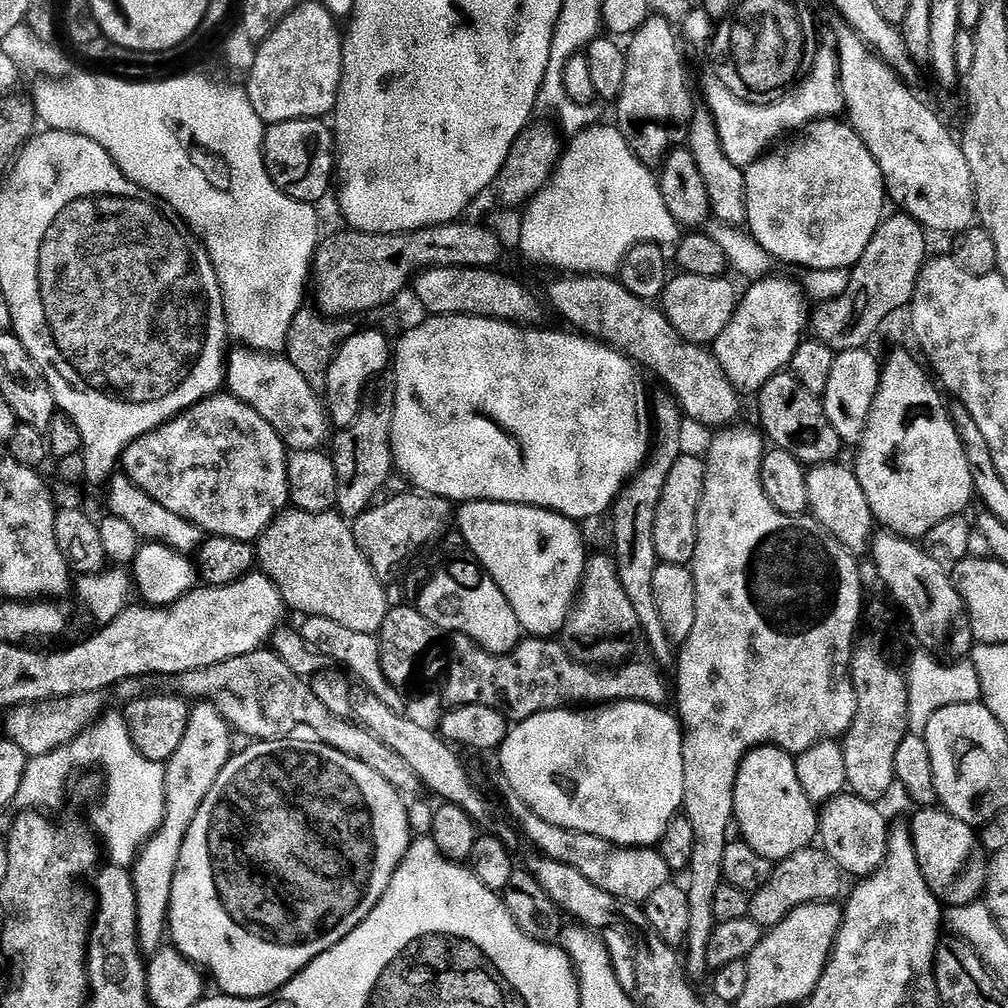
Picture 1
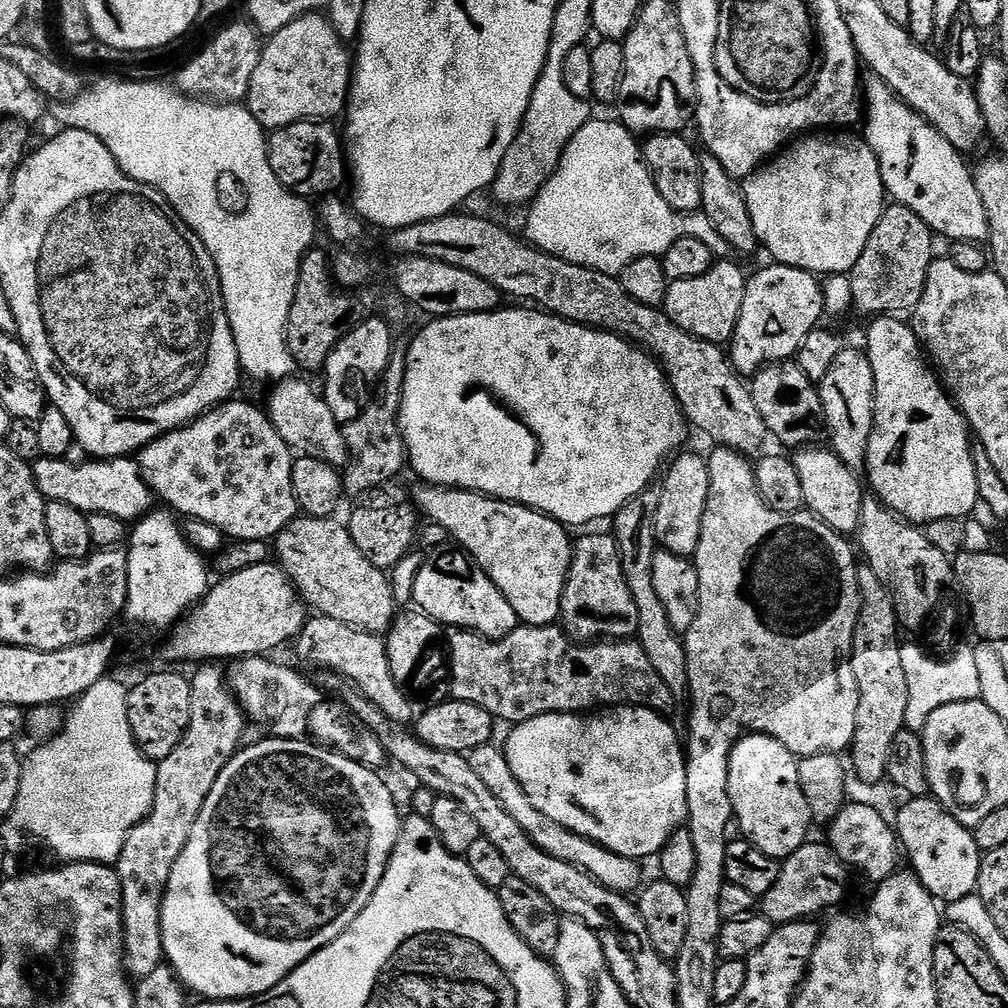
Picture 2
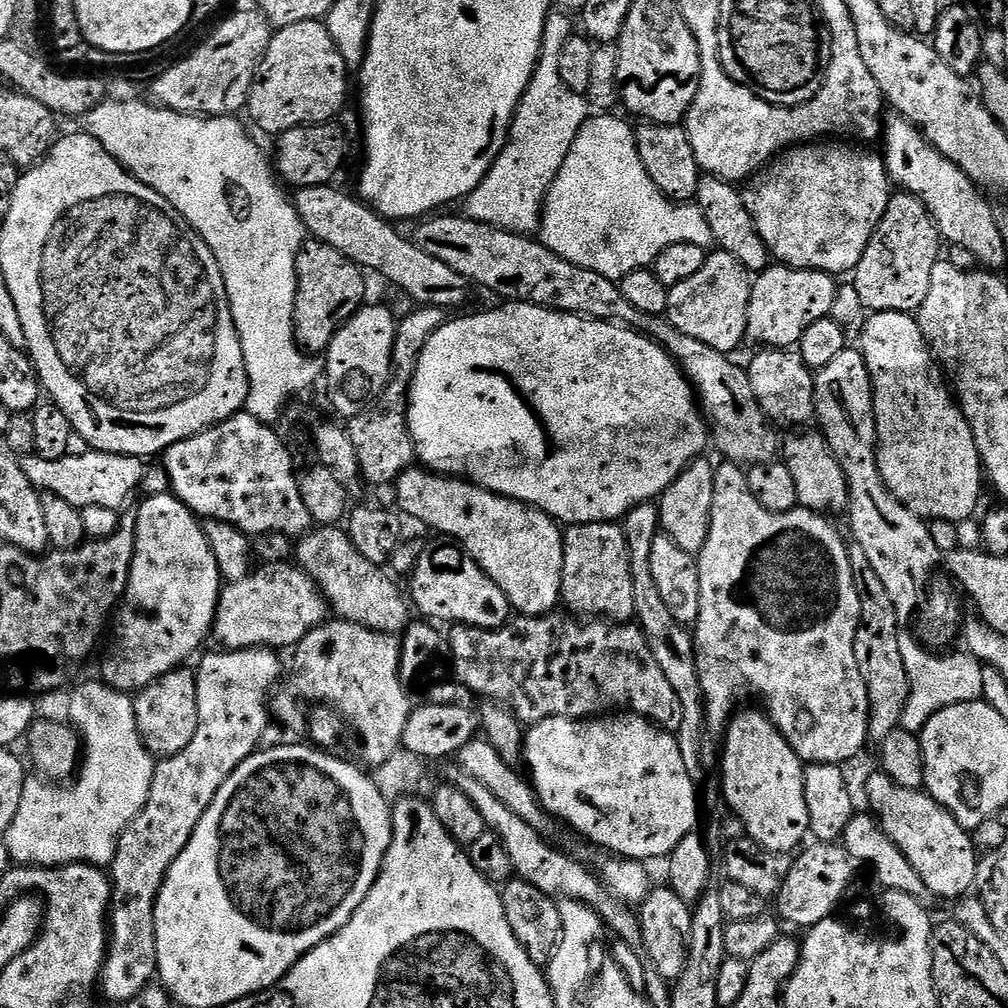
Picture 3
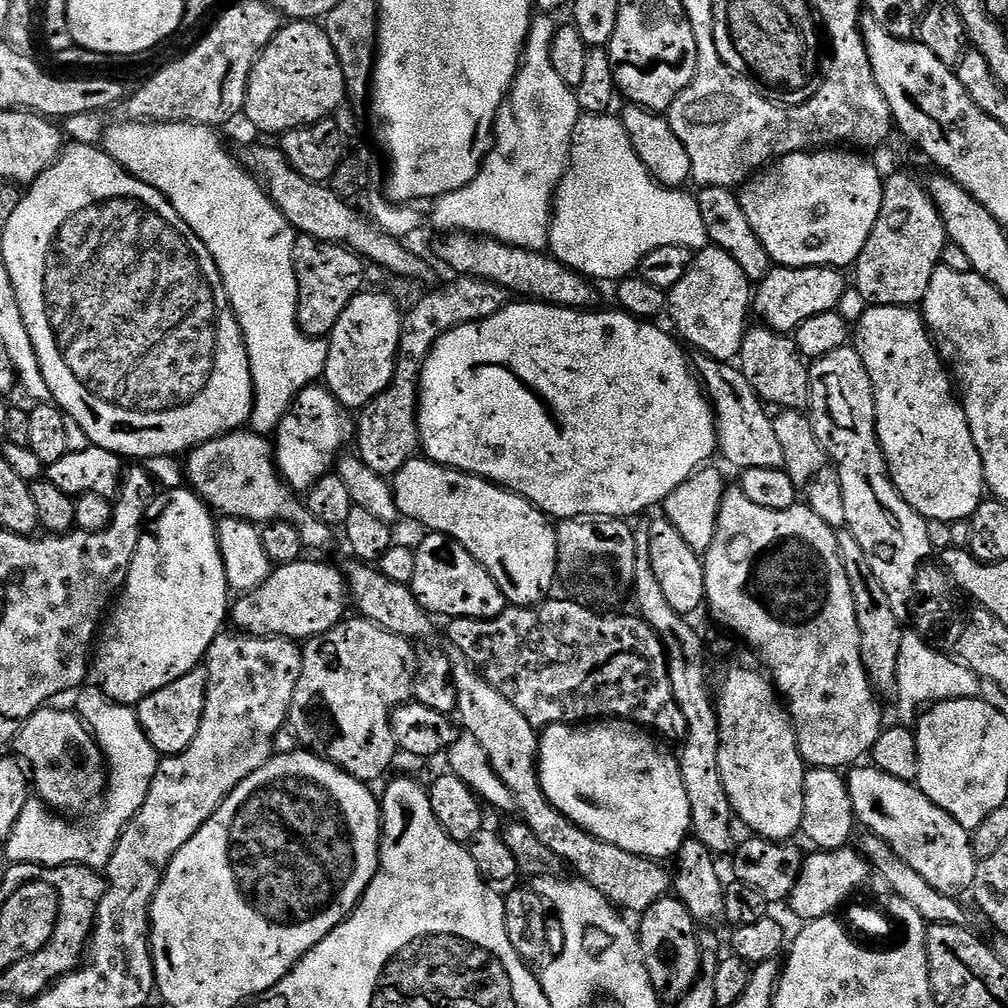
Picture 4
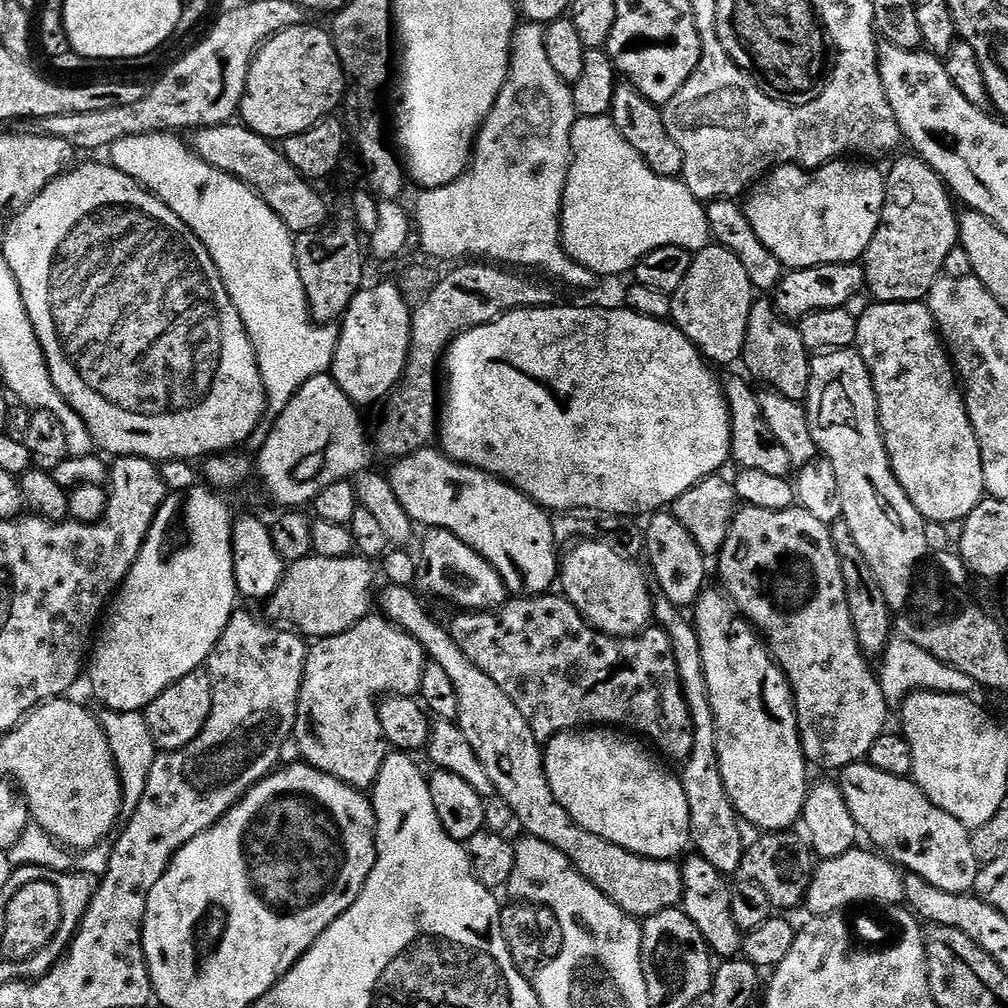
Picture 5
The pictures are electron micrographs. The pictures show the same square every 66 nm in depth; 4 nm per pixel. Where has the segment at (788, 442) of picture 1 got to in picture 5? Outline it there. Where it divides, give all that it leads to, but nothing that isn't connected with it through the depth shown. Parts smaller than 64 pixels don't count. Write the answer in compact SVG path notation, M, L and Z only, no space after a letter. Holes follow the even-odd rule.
M760 298L753 303L750 326L746 330L742 364L748 367L747 375L753 381L761 380L771 391L791 400L807 401L812 356L806 342L802 342L799 327L785 316L781 316L771 299Z

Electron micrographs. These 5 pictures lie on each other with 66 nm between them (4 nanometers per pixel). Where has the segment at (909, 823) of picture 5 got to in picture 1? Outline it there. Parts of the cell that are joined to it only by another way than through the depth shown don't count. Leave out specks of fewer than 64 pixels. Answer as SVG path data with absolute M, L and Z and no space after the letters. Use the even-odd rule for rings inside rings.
M939 807L921 808L910 823L912 842L922 878L941 905L957 908L981 899L986 875L986 853L980 847L977 829Z

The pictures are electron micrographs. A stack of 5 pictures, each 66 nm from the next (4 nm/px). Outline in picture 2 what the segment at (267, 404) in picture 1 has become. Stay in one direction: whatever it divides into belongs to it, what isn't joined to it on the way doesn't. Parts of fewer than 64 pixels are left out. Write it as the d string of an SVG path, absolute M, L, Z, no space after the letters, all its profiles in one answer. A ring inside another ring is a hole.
M296 379L279 381L268 400L266 415L272 421L275 435L281 436L293 453L318 458L334 469L343 469L349 455L341 424L330 414L330 406L326 406L323 395L317 389L315 392L306 381Z

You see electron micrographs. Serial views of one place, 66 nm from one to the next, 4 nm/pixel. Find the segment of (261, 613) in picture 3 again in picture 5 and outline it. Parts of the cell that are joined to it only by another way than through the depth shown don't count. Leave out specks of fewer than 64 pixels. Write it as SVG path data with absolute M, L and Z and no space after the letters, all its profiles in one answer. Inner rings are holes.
M313 554L302 558L285 571L276 592L266 600L269 612L267 615L273 621L283 622L285 625L291 626L305 638L342 634L373 611L374 592L372 596L372 587L376 584L376 572L372 568L375 568L373 561L365 560L359 554L353 554L346 558L322 558Z

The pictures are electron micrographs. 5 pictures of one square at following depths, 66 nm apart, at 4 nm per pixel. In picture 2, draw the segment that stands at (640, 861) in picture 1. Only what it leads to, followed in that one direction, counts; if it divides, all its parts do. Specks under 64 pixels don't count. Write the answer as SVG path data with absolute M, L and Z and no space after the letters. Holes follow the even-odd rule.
M489 742L478 746L473 752L467 753L470 766L474 766L474 771L489 788L490 794L494 794L494 798L498 798L498 802L502 802L502 810L506 810L506 814L514 817L514 822L518 822L518 826L522 826L522 830L526 830L526 834L530 834L530 838L538 846L538 850L546 850L546 854L550 854L552 858L570 862L570 866L578 866L582 871L590 873L598 883L606 886L611 892L635 893L642 884L641 865L622 854L614 854L610 850L606 850L596 840L586 838L582 834L574 834L574 830L554 822L554 818L546 818L546 814L542 814L542 810L538 810L538 806L534 806L534 802L530 802L530 798L526 798L526 792L522 790L518 778L514 778L514 772L510 770L510 764L504 757L503 747L496 745L495 748L494 745L495 743Z

